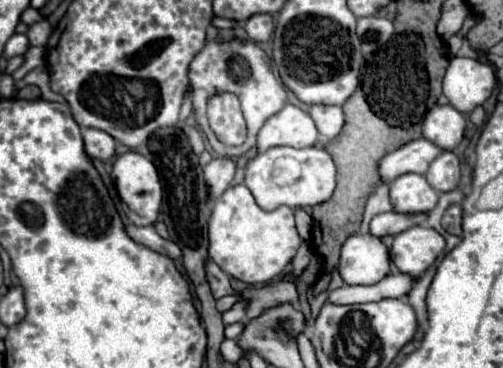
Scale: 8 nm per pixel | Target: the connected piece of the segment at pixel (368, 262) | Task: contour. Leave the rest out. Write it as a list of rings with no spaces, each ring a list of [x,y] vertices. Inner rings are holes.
[[[353,234],[341,248],[339,272],[345,284],[377,284],[389,274],[389,250],[373,234]]]

